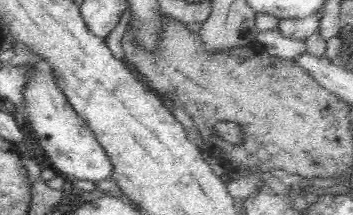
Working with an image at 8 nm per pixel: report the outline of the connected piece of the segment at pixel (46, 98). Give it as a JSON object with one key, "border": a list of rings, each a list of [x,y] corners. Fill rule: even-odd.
{"border":[[[42,64],[30,65],[30,67],[35,68],[35,71],[32,72],[33,79],[26,88],[26,111],[33,132],[39,138],[39,145],[52,163],[51,168],[69,180],[77,179],[77,181],[91,181],[91,183],[111,180],[113,162],[109,154],[61,93],[53,80],[52,71]]]}

